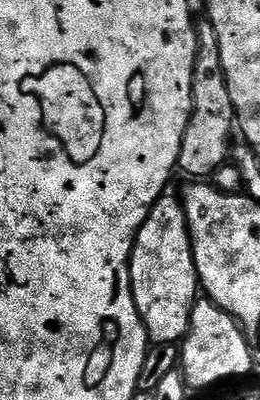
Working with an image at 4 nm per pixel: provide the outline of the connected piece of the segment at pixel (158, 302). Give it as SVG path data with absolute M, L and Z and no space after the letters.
M179 197L159 198L136 237L130 263L132 295L152 346L179 343L188 333L198 283L187 218Z

